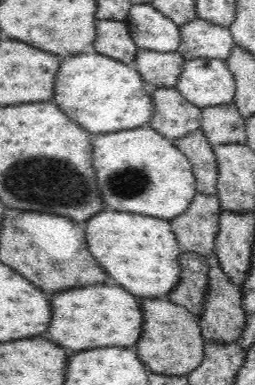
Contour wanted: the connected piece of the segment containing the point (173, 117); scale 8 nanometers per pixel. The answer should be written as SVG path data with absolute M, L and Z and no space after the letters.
M153 88L154 113L147 126L169 140L183 138L200 127L201 108L190 103L175 88Z

